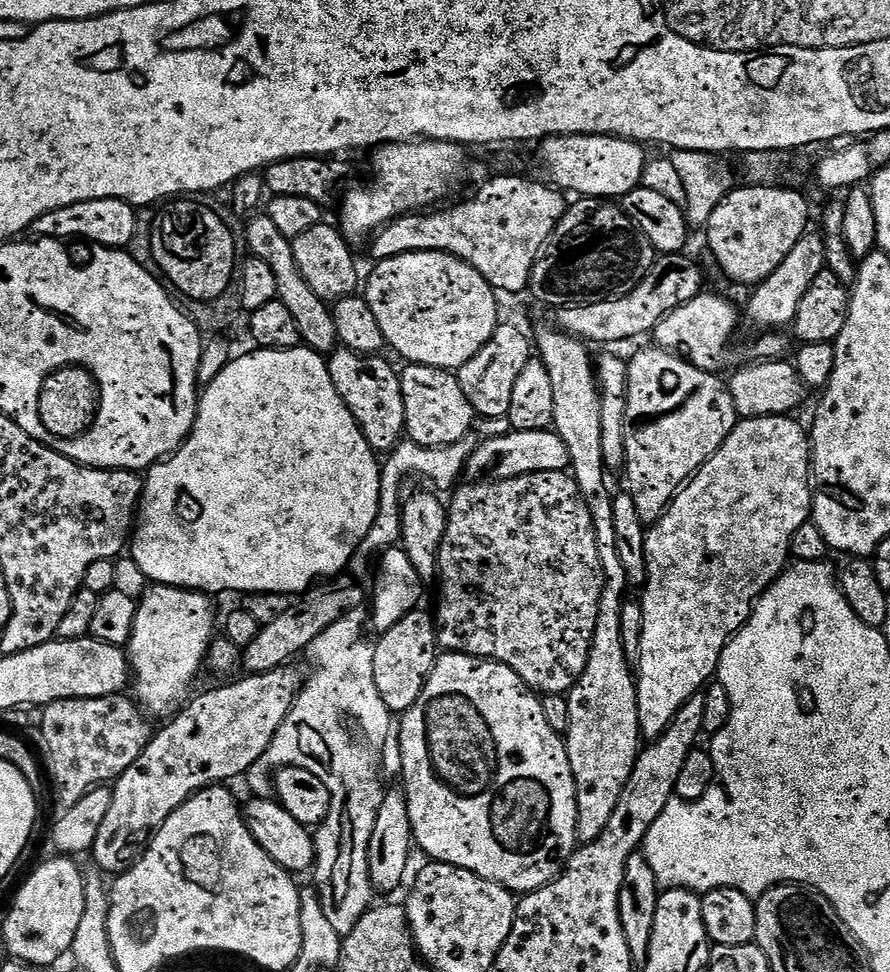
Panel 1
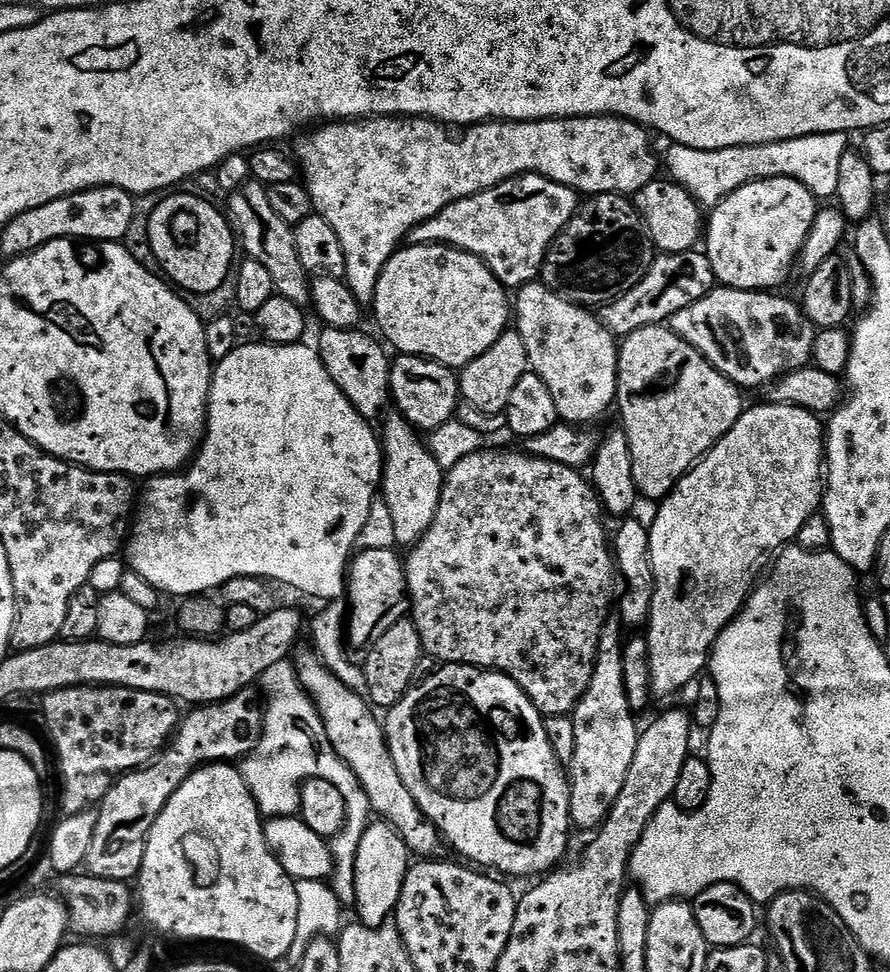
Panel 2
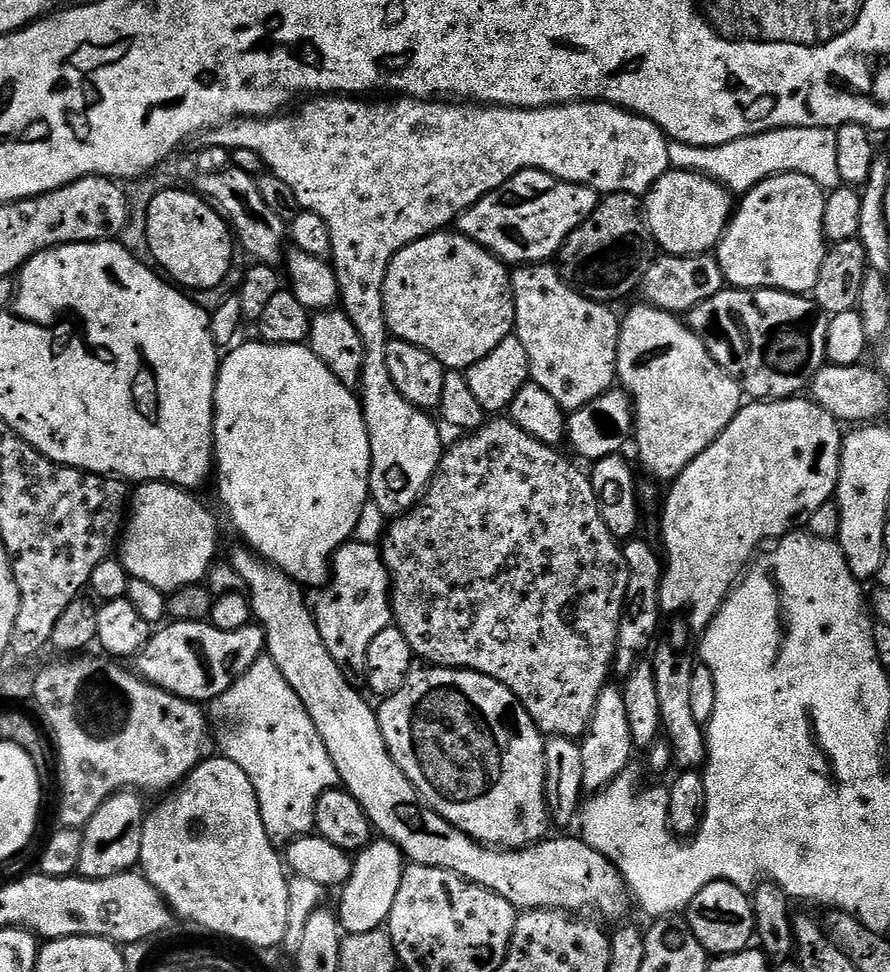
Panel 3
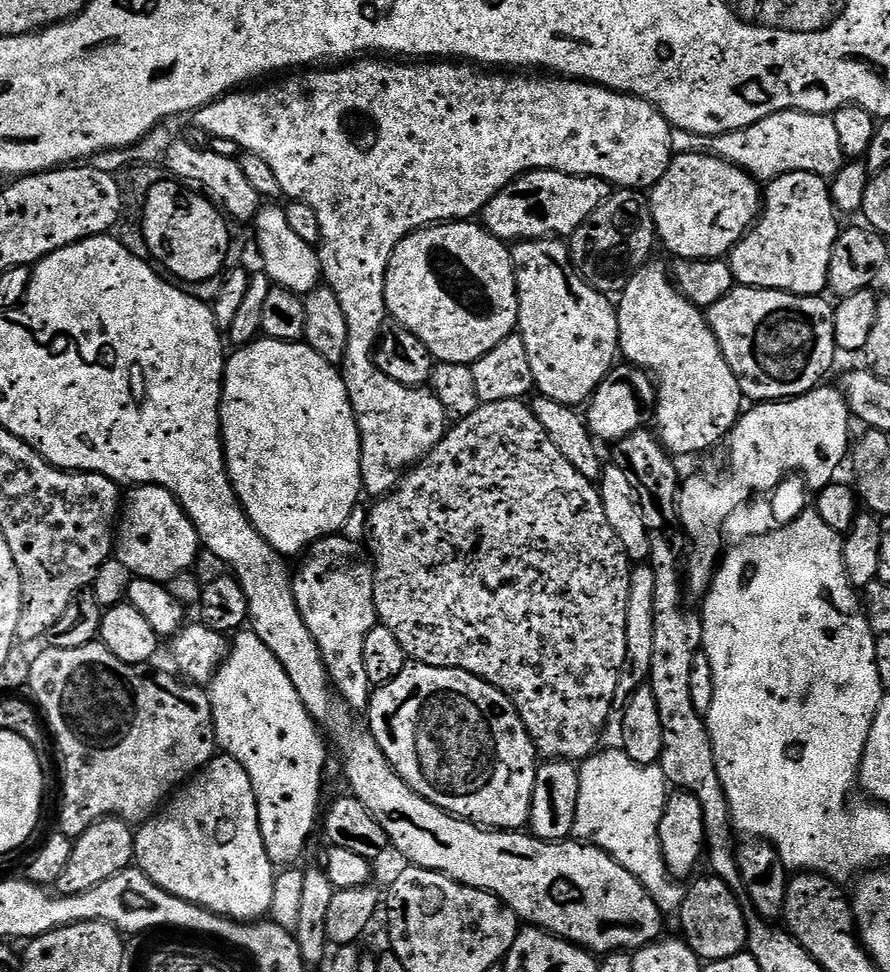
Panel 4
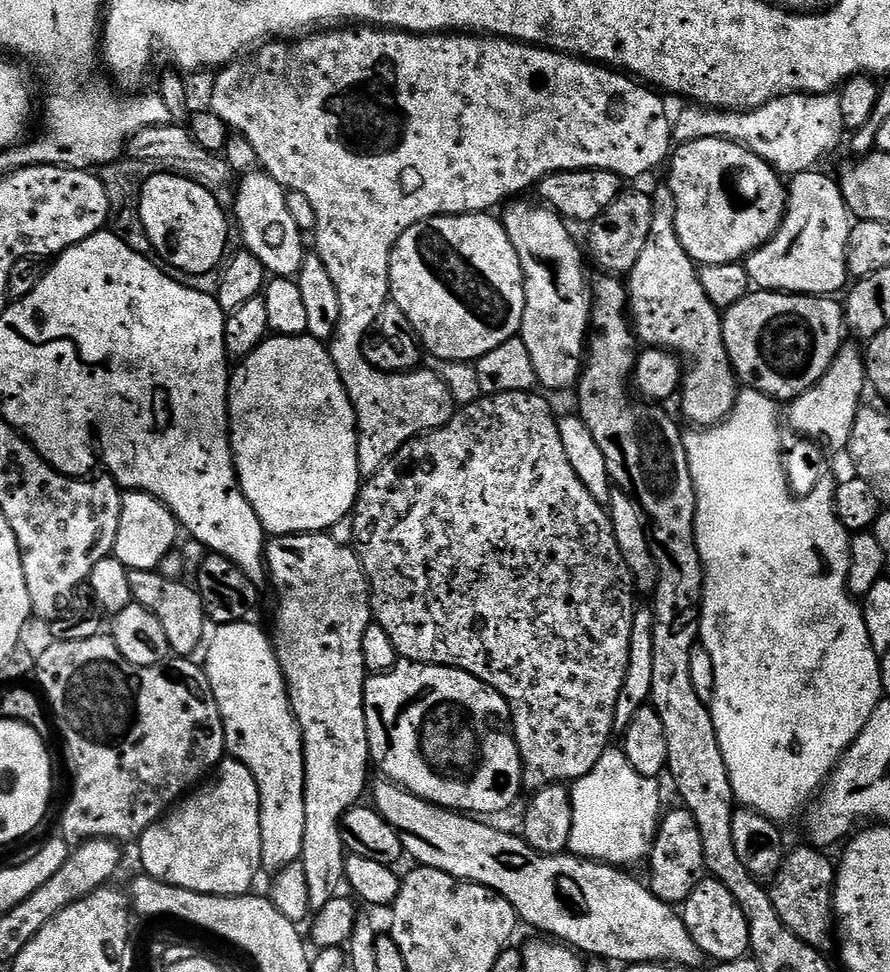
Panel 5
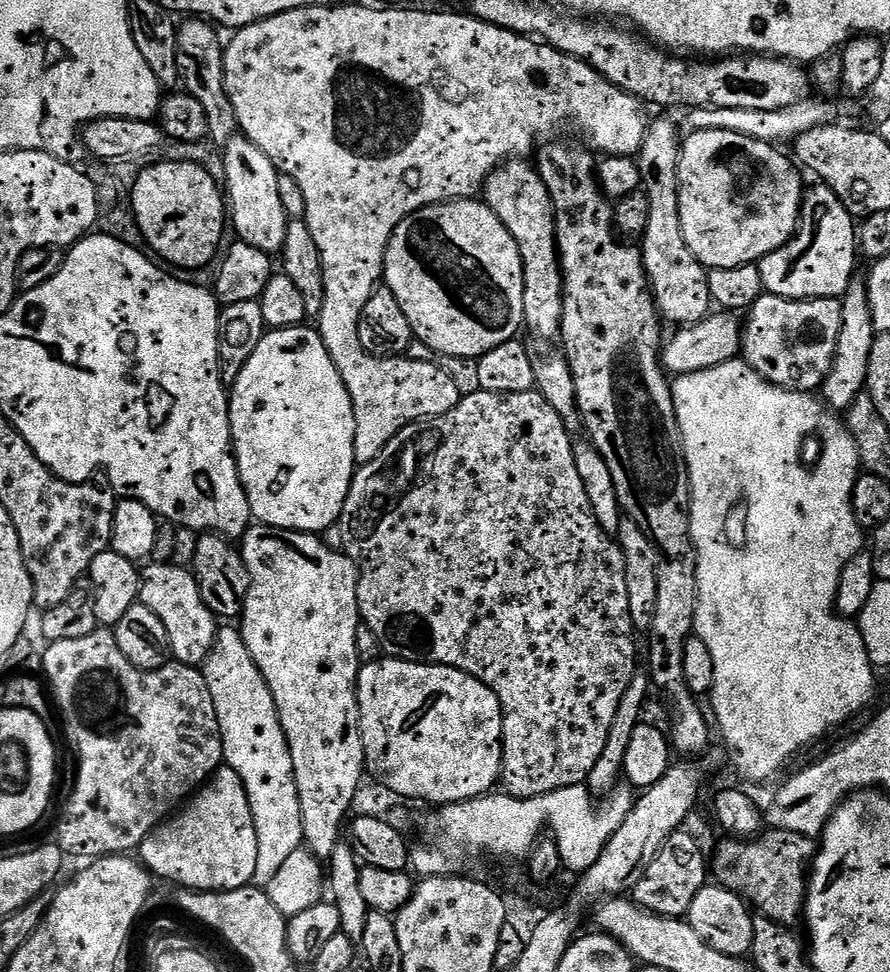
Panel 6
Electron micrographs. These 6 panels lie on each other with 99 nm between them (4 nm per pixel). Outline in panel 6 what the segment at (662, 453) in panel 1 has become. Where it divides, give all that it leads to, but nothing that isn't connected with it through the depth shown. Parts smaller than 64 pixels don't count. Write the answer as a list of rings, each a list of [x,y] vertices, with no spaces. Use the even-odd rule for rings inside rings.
[[[653,119],[648,125],[648,134],[644,139],[638,159],[640,173],[644,179],[642,191],[650,202],[650,219],[642,237],[642,255],[646,274],[652,283],[652,294],[656,297],[656,307],[660,309],[665,321],[673,320],[676,326],[697,324],[713,311],[714,305],[710,286],[709,269],[686,246],[682,234],[680,217],[680,145],[681,133],[676,133],[676,124],[672,120]]]

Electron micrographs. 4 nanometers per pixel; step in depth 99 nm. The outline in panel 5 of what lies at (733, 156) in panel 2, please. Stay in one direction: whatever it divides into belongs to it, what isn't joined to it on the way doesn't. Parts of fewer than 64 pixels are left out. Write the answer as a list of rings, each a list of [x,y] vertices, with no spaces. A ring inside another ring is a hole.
[[[797,94],[795,96],[780,96],[777,100],[766,102],[757,108],[750,108],[738,112],[727,110],[713,110],[703,106],[684,106],[680,113],[675,113],[672,120],[672,139],[673,141],[685,144],[694,142],[698,138],[722,138],[732,140],[735,144],[748,148],[758,158],[762,158],[771,168],[791,178],[800,172],[811,172],[817,167],[816,164],[827,152],[832,152],[836,148],[836,143],[840,139],[845,139],[846,129],[842,122],[842,106],[840,105],[839,95],[821,94],[810,96],[807,94]]]

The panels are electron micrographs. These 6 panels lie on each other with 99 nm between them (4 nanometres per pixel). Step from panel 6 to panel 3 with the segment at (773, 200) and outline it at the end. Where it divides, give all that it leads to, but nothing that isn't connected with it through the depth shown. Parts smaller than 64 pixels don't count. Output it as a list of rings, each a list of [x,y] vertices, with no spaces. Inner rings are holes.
[[[670,170],[654,182],[643,201],[648,228],[659,251],[670,256],[703,256],[724,237],[734,211],[734,196],[723,184],[702,172]]]

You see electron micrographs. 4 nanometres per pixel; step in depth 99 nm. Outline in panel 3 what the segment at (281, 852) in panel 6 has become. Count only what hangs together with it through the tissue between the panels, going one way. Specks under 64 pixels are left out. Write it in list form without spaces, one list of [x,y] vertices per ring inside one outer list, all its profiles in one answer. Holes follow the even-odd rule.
[[[267,658],[256,660],[246,674],[237,676],[230,690],[211,701],[210,708],[224,723],[224,733],[218,736],[219,751],[242,766],[252,779],[268,836],[276,842],[290,842],[300,835],[307,835],[315,823],[318,798],[326,789],[339,785],[340,775],[334,762],[330,762],[330,754],[326,754],[326,746],[322,746],[318,730],[314,730],[314,722],[310,722],[310,714],[306,714],[306,706],[302,706],[302,698],[298,698],[290,682],[282,678],[282,670]]]

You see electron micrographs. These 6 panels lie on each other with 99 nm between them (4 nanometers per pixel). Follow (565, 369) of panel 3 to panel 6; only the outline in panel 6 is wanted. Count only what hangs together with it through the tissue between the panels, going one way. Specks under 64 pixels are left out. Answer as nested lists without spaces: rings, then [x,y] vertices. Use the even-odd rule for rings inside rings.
[[[523,159],[509,160],[494,169],[482,189],[483,203],[510,230],[518,242],[524,271],[524,323],[540,340],[556,340],[560,334],[564,305],[564,273],[560,270],[560,255],[556,249],[556,211],[542,182],[540,173]]]

